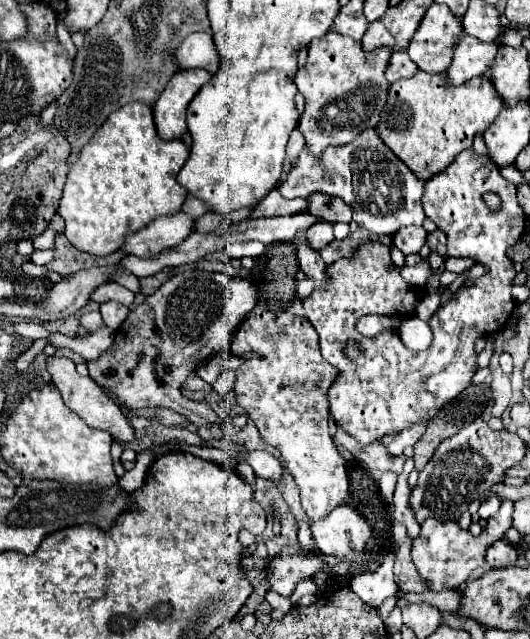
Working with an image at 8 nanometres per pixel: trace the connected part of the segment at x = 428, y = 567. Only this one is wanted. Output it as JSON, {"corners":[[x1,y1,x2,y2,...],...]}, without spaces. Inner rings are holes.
{"corners":[[502,500,500,510,488,520,488,524,480,536,472,536,468,530,462,530,458,524,440,526,440,522,436,522,436,520,424,522,420,538,416,538,412,544,412,560,418,568,420,578,426,582,426,588,430,592,442,592,442,590,450,590,450,588,456,590,466,580,480,576,484,570,484,564,486,564,484,556,486,556,488,546,492,546,496,540,504,538,506,530,512,528,512,512,514,512,512,500]]}

